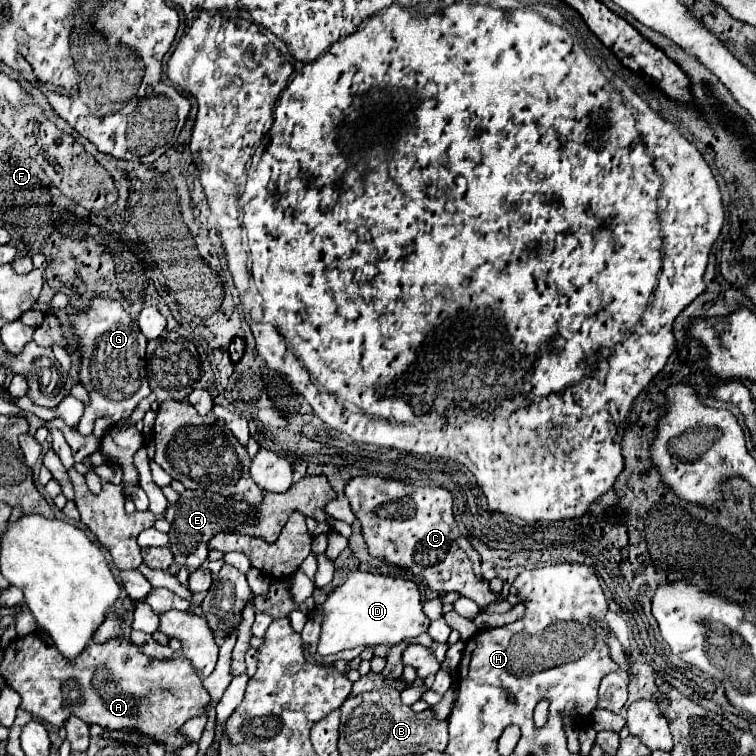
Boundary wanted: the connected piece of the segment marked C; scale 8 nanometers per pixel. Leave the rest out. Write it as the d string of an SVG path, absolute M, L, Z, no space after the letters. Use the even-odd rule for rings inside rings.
M357 476L345 484L345 496L361 522L361 532L371 556L423 578L437 594L459 592L481 608L501 600L499 594L491 592L489 581L475 576L469 556L457 544L461 532L453 518L453 496L449 490L441 486L413 486L381 476Z

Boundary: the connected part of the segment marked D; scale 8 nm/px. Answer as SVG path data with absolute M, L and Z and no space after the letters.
M349 572L345 582L337 586L321 606L323 624L319 636L319 654L329 656L355 646L397 644L405 638L423 634L429 626L419 600L419 588L411 580L389 578L371 572Z

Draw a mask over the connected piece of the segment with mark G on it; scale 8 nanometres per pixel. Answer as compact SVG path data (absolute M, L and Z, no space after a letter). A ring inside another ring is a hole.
M95 294L81 314L69 316L79 350L79 380L89 392L89 404L85 404L85 412L77 424L77 430L85 436L93 432L93 422L97 418L107 416L113 422L129 418L135 406L151 394L145 372L147 338L143 338L135 322L137 320L121 306L121 302L101 294Z

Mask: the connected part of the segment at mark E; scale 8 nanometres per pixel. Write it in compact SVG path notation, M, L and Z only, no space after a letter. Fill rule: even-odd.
M307 476L295 482L287 492L281 494L263 494L263 502L259 506L245 504L243 500L225 498L221 494L215 494L211 490L185 490L181 498L171 504L165 512L165 518L171 522L169 532L169 546L175 554L175 562L179 566L189 568L191 572L199 570L201 564L207 560L209 554L209 540L219 532L235 532L235 534L247 534L255 538L263 538L265 542L275 542L293 512L303 512L305 516L313 516L317 522L325 522L325 506L329 500L335 498L335 490L327 482L325 476Z

